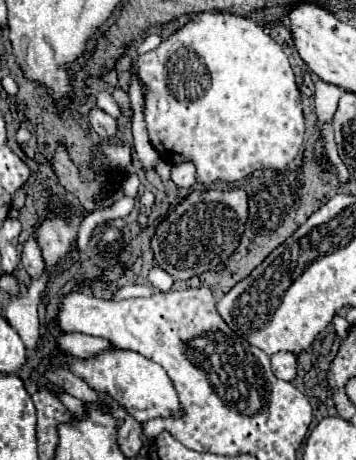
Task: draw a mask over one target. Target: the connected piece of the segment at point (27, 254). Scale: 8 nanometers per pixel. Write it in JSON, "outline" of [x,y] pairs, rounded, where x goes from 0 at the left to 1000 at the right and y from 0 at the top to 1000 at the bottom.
{"outline":[[[79,522],[67,543],[62,543],[62,574],[73,583],[73,591],[84,596],[84,604],[112,604],[124,596],[124,565],[118,565],[118,548],[101,530],[101,522]]]}

